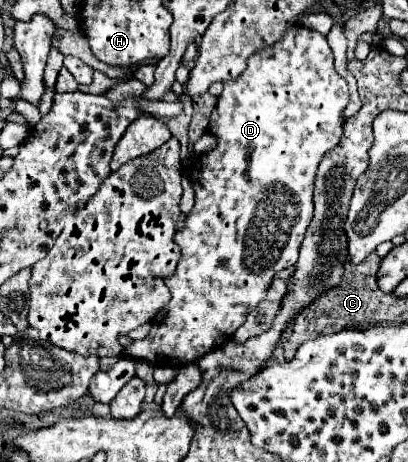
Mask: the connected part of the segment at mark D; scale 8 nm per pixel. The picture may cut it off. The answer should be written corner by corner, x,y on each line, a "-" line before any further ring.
295,24
293,28
285,30
283,40
255,52
247,60
247,68
241,72
241,76
237,76
235,80
225,80
223,82
223,92
217,96
217,106
211,112
211,120
209,120
209,132
213,132
217,136
217,146
215,146
215,150
211,150
207,154
201,154
193,160
189,180
191,180
191,186
195,190
195,204
193,204
191,212
185,216
185,226
181,230
177,230
175,236
173,236
173,240
181,248
181,258
179,258
175,274
165,278
165,284
171,292
171,302
167,302
165,308
161,308
161,312
157,312
157,316
151,320
151,330
143,340
135,340
127,346
121,346
123,356
143,360
143,362
149,362
153,366
173,366
173,368
179,368
187,362
197,362
201,356
205,356
213,348
225,344
225,340
229,340
235,334
235,330
245,322
247,314
253,308
257,308
257,304
261,300
265,300
273,276
277,272
281,272
283,268
289,268
297,262
297,254
299,254
301,240
305,236
305,228
309,226
309,220
313,218
313,180
315,180
315,172
317,172
317,166
323,160
325,152
331,150
333,146
337,146
339,140
341,140
341,134
343,134
341,114
343,114
343,108
347,106
347,102
349,102
349,86
337,74
337,70
333,68
333,54
331,54
331,48
327,44
327,38
319,32
315,32
315,30
309,30
309,28
301,26
301,24

